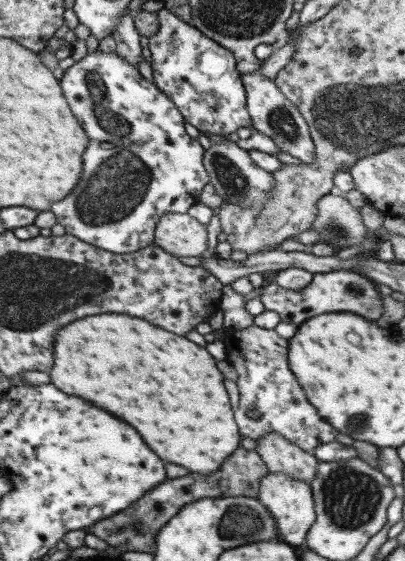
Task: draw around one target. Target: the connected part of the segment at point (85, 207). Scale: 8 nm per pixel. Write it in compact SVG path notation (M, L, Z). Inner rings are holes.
M86 50L83 59L63 72L59 85L89 143L81 157L83 171L76 186L48 210L65 233L111 253L131 253L153 243L158 219L164 213L186 213L208 182L202 165L204 149L183 129L184 119L174 103L115 52Z

